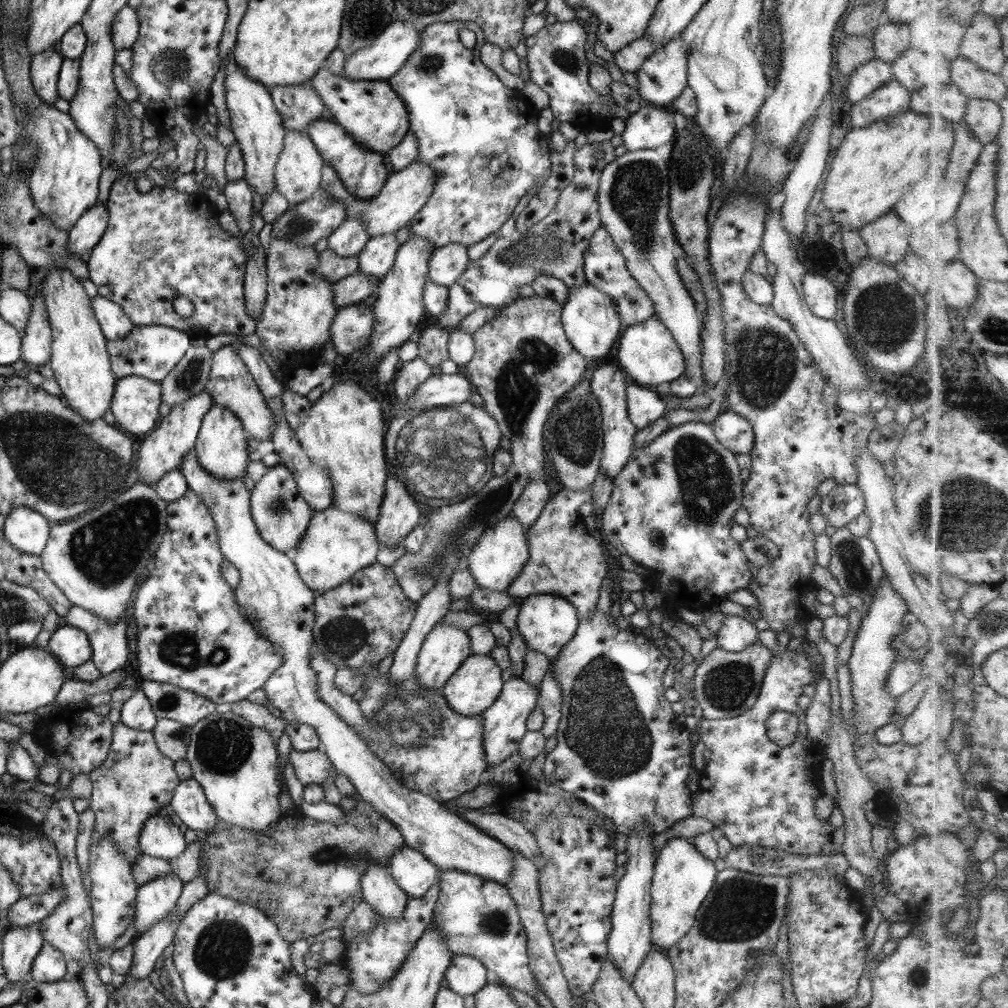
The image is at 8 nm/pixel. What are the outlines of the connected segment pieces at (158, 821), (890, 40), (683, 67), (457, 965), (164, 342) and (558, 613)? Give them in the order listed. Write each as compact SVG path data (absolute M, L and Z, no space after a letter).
M153 815L145 821L139 835L141 855L166 861L176 858L186 847L182 827L171 822L168 817Z
M882 21L870 35L874 58L885 63L893 63L910 46L908 24Z
M675 36L659 46L641 64L641 67L633 72L638 82L636 90L641 100L643 99L645 102L658 107L670 106L687 84L687 60L687 49L685 49L681 37Z
M452 956L444 972L449 990L459 996L471 996L487 983L487 969L471 956Z
M163 325L137 326L119 340L106 340L111 372L115 378L138 376L160 383L195 341L185 331Z
M535 593L526 596L519 604L516 616L516 630L521 635L525 648L539 651L551 660L569 642L577 630L578 620L575 607L562 596Z

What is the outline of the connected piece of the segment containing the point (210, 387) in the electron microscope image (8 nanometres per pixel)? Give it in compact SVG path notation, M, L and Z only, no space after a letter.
M223 345L212 352L209 362L207 392L212 397L212 405L227 408L233 412L233 415L240 421L247 437L252 437L259 443L269 441L274 430L272 411L265 403L265 398L262 398L261 391L257 389L255 381L245 368L239 354L235 352L234 347Z

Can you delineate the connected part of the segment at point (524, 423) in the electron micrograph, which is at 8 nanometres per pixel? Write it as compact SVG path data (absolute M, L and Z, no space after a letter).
M537 295L527 298L527 300L515 300L510 307L505 306L499 312L484 322L481 327L471 333L473 337L473 347L475 352L471 360L465 365L465 377L471 383L472 390L483 399L483 410L491 418L494 418L500 434L511 443L510 456L512 459L508 470L501 476L494 476L473 496L461 502L450 504L446 512L425 512L422 525L427 530L426 538L419 552L404 552L393 565L391 572L395 574L399 588L403 594L416 603L427 593L435 581L439 579L450 580L455 569L459 567L461 559L467 556L467 551L474 546L474 543L482 536L482 532L497 523L505 515L511 514L514 502L521 496L527 483L544 477L547 472L544 468L543 454L543 426L546 422L547 414L556 406L557 400L565 395L567 391L575 387L578 382L588 375L591 364L583 358L566 339L561 321L561 304Z

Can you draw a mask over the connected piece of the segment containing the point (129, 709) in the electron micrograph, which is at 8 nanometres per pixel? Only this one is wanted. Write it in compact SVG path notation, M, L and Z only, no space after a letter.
M137 688L119 708L119 720L123 725L140 731L152 731L157 717L151 711L151 705L145 694Z

